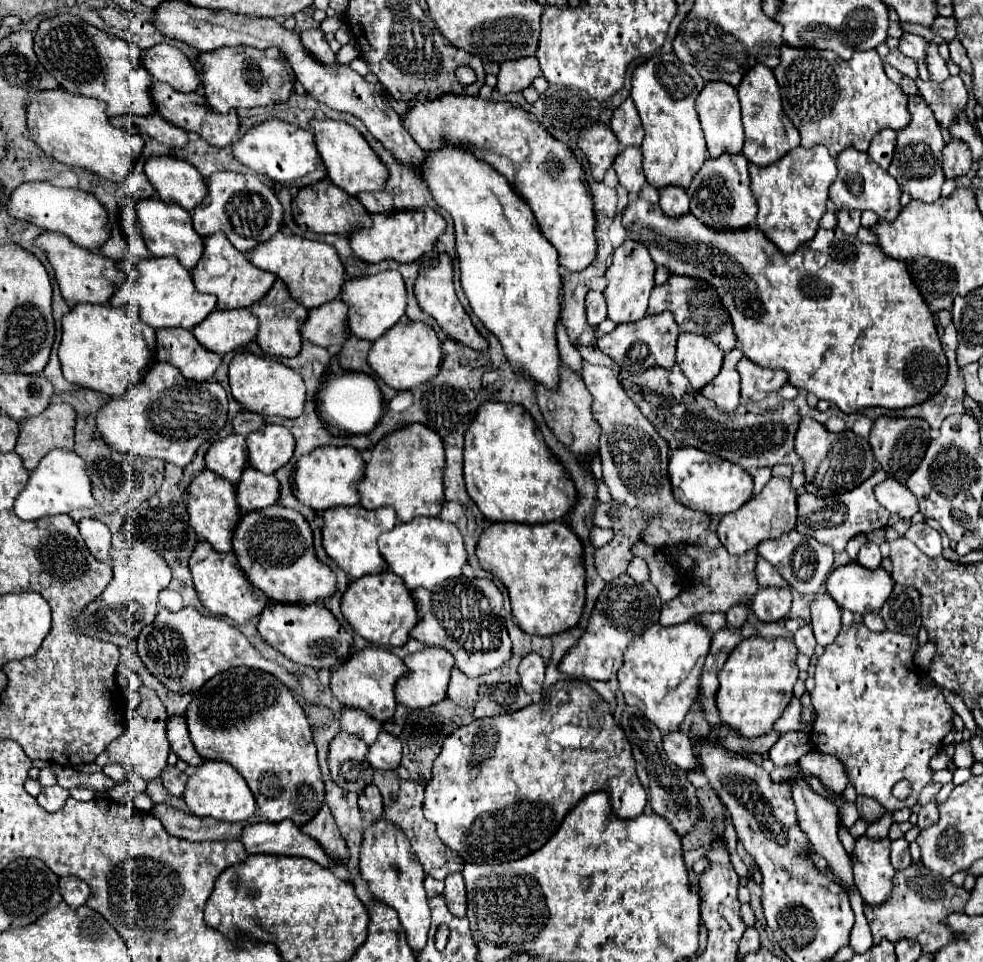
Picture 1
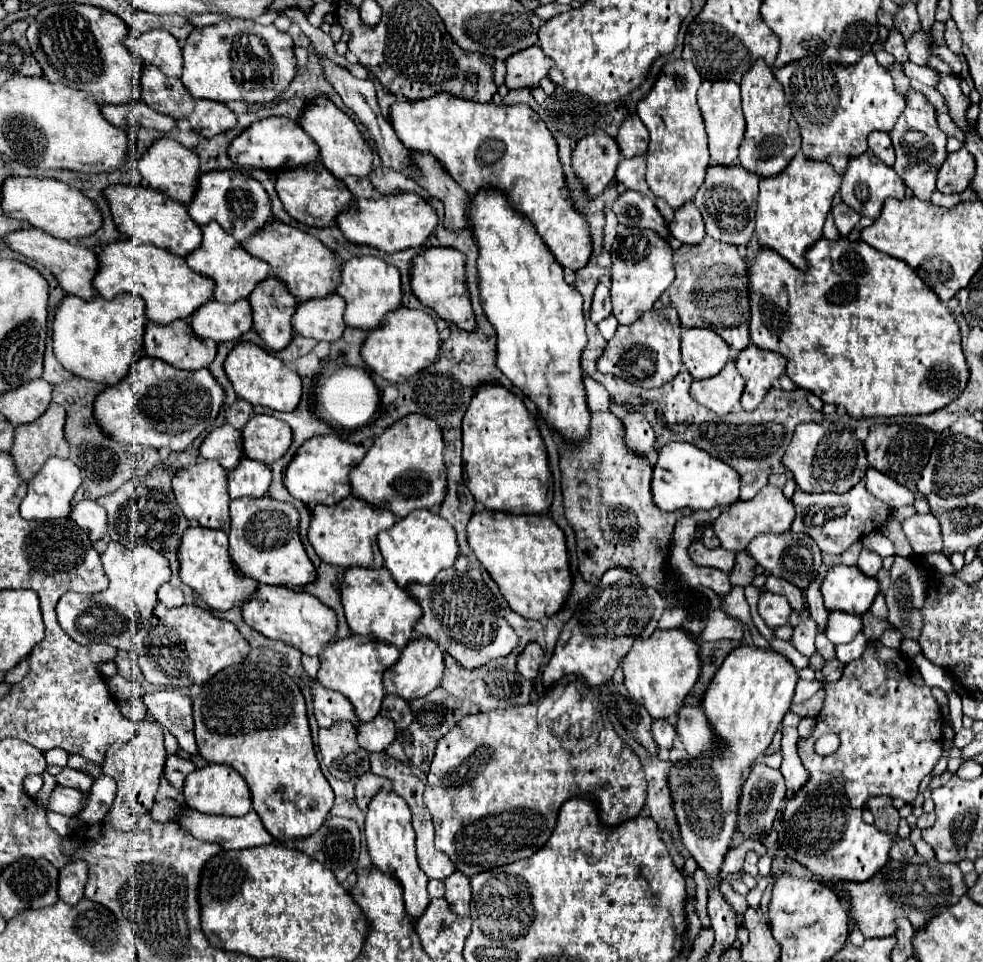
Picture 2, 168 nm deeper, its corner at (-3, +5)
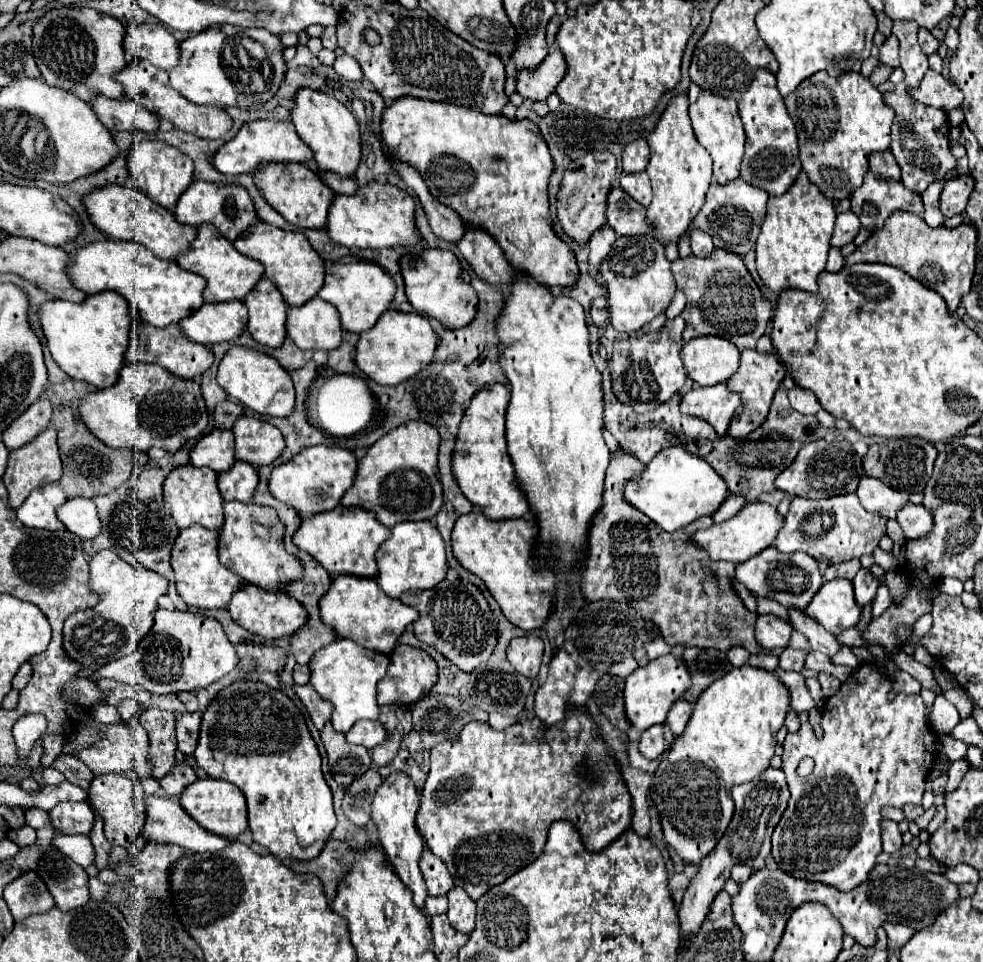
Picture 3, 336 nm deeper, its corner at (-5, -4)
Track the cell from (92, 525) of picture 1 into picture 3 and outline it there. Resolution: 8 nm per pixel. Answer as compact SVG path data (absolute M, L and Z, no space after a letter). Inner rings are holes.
M86 497L66 499L58 507L58 517L66 525L66 529L78 535L80 539L94 539L100 533L100 519L92 499Z

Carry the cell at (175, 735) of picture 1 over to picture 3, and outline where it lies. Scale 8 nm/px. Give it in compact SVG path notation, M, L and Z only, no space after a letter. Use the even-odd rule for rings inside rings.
M184 713L176 717L176 739L178 749L184 755L192 755L198 743L198 731L200 731L200 713Z

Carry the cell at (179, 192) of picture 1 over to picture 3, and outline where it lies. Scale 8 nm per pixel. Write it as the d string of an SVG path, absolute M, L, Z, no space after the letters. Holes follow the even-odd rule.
M142 139L138 143L132 145L130 153L128 153L128 173L130 177L136 181L136 185L146 191L146 195L168 207L174 209L178 197L186 191L186 187L192 183L192 159L188 159L188 155L176 151L176 147L166 145L164 141L148 141Z

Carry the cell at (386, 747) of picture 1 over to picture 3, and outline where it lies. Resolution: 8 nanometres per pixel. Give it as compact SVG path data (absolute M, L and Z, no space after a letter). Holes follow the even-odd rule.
M362 719L360 723L356 723L356 727L352 727L352 731L346 733L346 739L348 739L348 743L356 743L356 745L364 745L366 749L372 749L372 747L384 743L386 731L380 721Z

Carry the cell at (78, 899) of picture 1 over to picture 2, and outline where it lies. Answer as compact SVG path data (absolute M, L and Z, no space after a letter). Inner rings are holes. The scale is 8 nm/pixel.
M72 860L60 870L58 880L58 896L66 904L76 904L80 898L84 898L84 888L88 882L88 870L82 860Z

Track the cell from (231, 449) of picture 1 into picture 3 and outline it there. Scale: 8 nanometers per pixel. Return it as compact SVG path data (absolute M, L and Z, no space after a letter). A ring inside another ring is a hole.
M214 429L206 433L192 449L190 463L196 467L210 467L216 473L228 471L234 463L234 435L232 431Z

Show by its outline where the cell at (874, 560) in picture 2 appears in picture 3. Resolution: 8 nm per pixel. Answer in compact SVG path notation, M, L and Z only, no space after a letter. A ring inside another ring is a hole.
M860 569L858 575L854 577L852 585L854 585L854 599L856 599L856 603L860 603L860 607L872 603L876 589L878 589L878 579L872 577L868 573L868 569Z

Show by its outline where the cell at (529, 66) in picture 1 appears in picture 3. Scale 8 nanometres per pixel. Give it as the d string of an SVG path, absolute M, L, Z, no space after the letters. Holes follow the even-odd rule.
M554 49L536 69L520 71L516 91L528 101L546 101L548 95L554 93L556 85L564 77L564 71L566 71L564 53L560 49Z

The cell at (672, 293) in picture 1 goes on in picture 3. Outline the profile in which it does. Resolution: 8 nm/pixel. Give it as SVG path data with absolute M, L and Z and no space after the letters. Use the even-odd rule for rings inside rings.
M714 249L708 257L690 255L686 259L676 259L672 261L672 275L688 299L688 305L682 311L686 321L684 341L702 335L716 335L732 341L740 351L744 351L748 347L756 347L756 341L768 331L772 307L762 297L740 255Z

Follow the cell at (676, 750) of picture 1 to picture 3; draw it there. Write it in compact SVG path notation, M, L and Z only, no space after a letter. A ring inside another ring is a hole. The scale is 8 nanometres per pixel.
M654 725L654 727L646 729L640 737L638 749L646 759L658 759L666 749L666 743L664 743L664 737L662 737L662 727Z

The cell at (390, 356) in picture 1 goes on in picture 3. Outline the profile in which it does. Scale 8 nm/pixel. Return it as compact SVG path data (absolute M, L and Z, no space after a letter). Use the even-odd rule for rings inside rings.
M388 309L384 315L380 315L372 331L360 333L356 345L356 365L364 375L380 385L398 385L404 379L410 379L412 375L422 371L432 361L436 345L438 335L424 315Z

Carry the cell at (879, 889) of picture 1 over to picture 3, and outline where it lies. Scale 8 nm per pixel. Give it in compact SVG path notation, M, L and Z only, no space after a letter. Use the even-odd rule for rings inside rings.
M870 663L858 667L840 691L826 701L820 729L822 737L816 737L814 729L806 723L798 733L788 733L784 739L782 771L786 773L790 803L772 835L772 857L778 869L792 877L820 881L840 891L858 887L876 865L876 857L882 851L882 807L901 809L904 805L921 805L926 775L938 753L938 739L926 723L926 707L920 695L896 693L890 701L892 681L886 673ZM812 757L816 767L812 775L800 777L796 767L800 759Z

